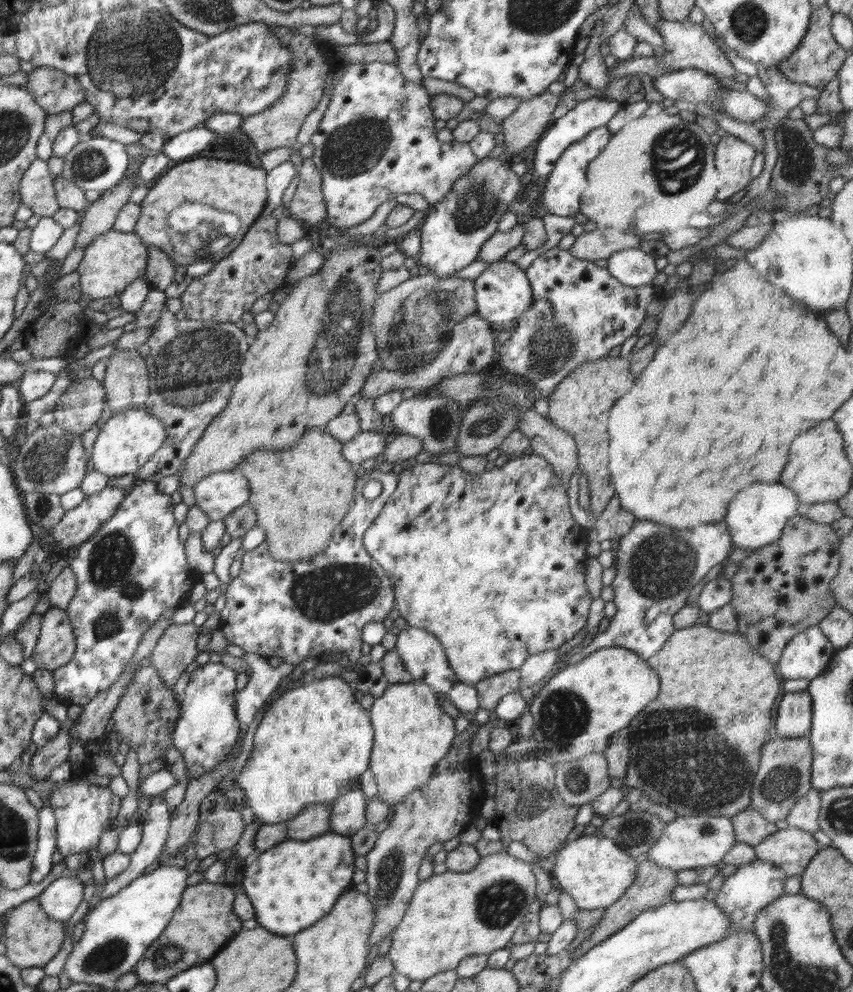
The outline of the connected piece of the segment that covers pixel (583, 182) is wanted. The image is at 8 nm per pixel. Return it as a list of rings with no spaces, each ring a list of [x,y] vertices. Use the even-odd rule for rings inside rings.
[[[601,126],[589,132],[578,142],[568,145],[568,148],[560,155],[552,172],[546,178],[540,200],[535,205],[541,210],[542,214],[552,213],[558,216],[574,216],[579,212],[582,192],[587,187],[587,166],[604,150],[611,135],[612,133],[607,126]]]

